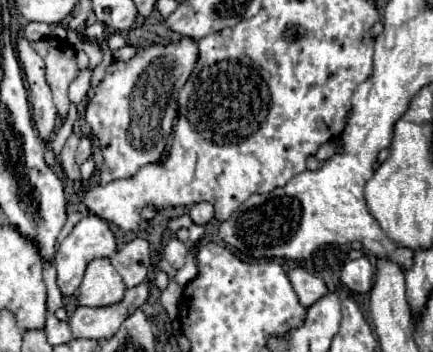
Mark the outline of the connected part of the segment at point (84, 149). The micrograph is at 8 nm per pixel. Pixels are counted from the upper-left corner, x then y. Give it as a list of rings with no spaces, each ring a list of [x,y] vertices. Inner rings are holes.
[[[82,137],[80,145],[78,145],[78,151],[76,151],[76,163],[82,165],[90,155],[92,155],[92,143],[90,143],[88,137]]]

